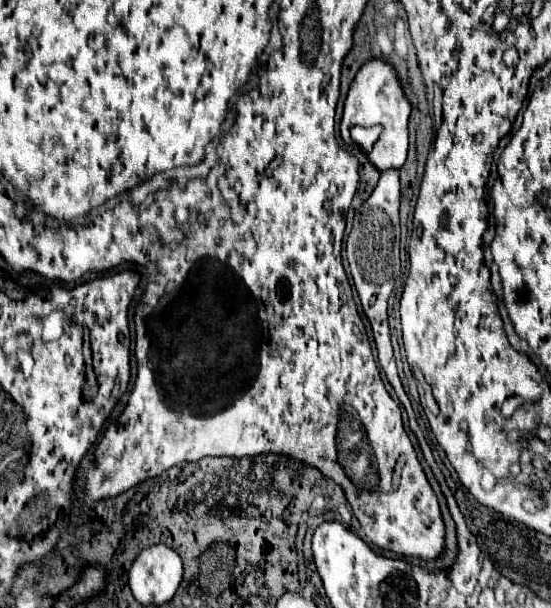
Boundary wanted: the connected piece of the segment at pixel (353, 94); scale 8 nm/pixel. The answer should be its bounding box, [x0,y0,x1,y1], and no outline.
[341,60,411,170]

